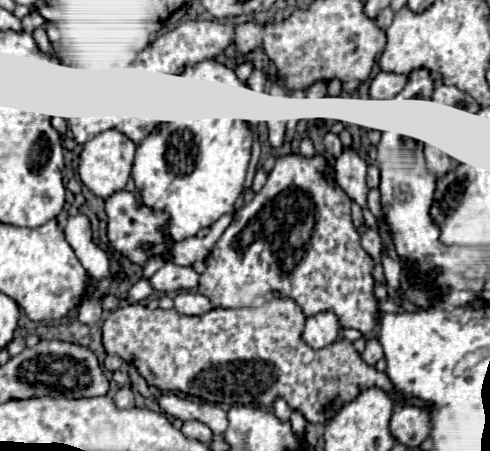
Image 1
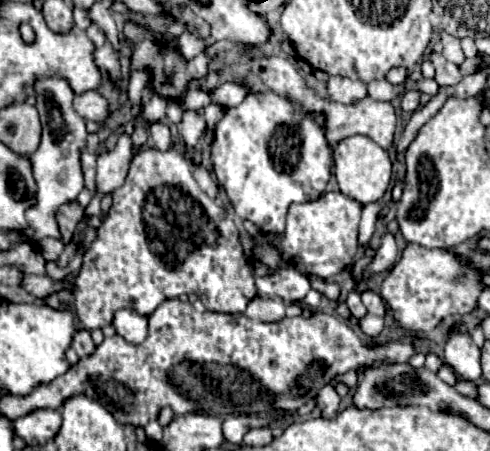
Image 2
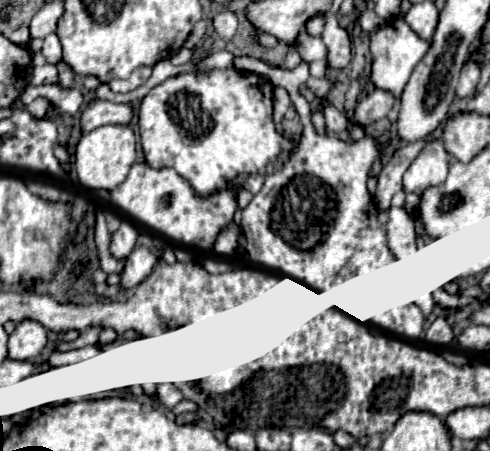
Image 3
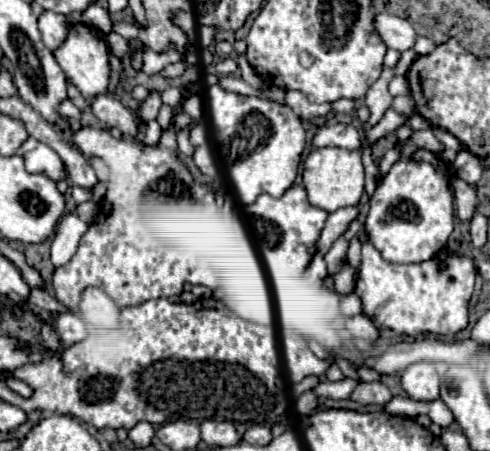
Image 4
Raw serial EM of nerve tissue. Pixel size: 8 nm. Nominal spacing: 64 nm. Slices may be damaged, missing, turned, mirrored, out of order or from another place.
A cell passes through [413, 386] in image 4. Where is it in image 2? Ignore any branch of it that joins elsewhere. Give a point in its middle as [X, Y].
[462, 355]

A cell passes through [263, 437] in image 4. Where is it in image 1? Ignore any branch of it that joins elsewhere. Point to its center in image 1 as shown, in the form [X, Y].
[194, 430]

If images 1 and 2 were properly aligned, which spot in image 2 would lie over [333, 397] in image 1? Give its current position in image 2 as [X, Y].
[120, 395]

